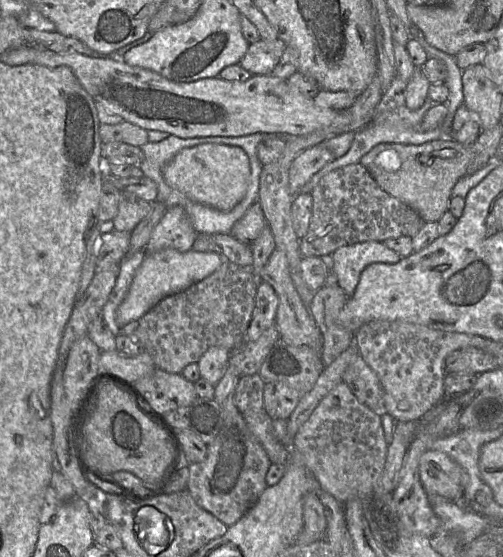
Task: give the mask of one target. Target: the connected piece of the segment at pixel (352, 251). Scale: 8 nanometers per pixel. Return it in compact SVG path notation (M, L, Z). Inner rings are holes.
M366 241L338 248L331 255L332 269L337 285L347 298L351 297L359 283L362 271L370 264L395 264L402 257L382 242Z

